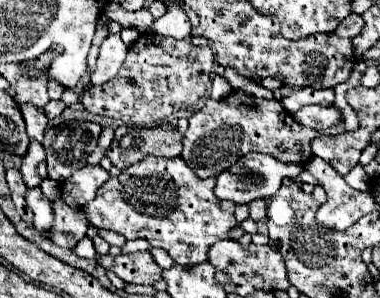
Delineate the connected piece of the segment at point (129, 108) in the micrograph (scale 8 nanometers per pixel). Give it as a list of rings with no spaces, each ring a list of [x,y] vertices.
[[[148,32],[148,34],[142,34],[128,48],[128,56],[126,56],[116,78],[102,84],[102,86],[94,86],[94,84],[86,86],[80,102],[92,114],[122,120],[130,126],[154,126],[154,124],[162,122],[164,118],[168,118],[170,114],[190,108],[192,104],[196,104],[206,94],[212,64],[214,64],[214,54],[212,54],[210,46],[194,46],[190,42],[190,38],[174,40],[174,38],[164,38],[164,36]]]

